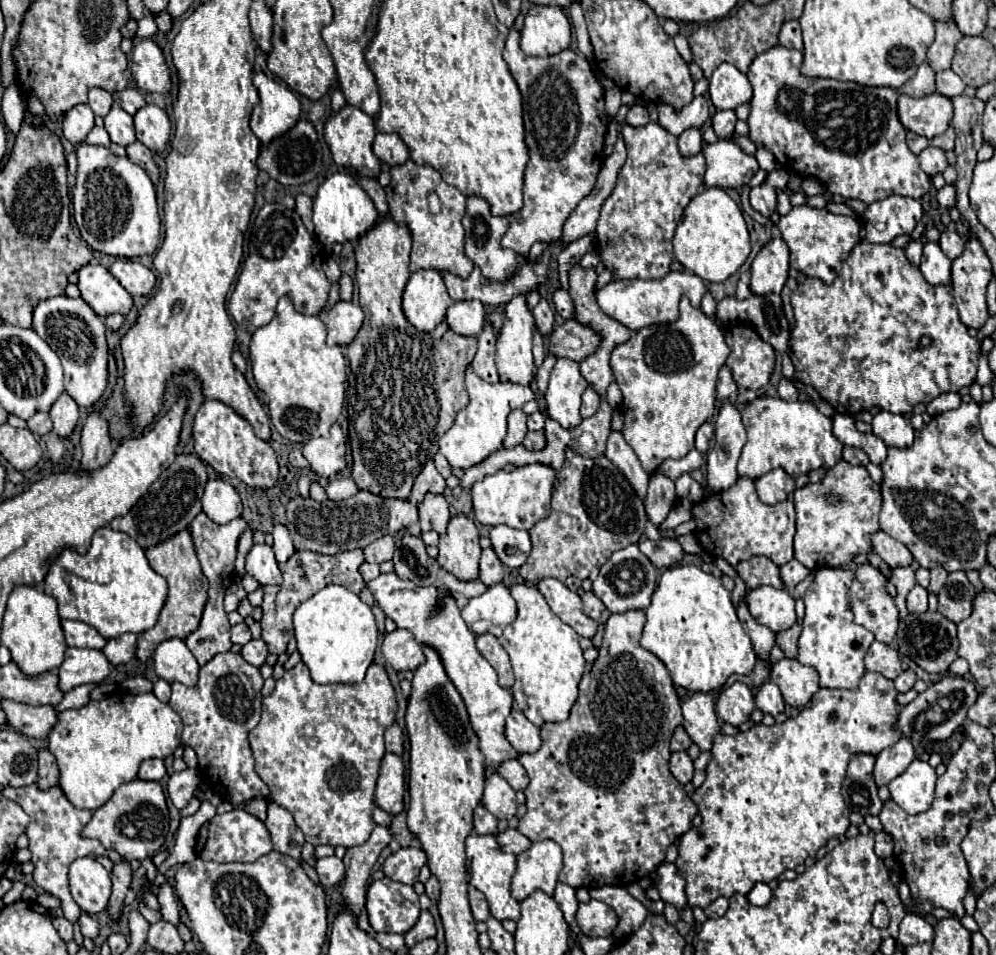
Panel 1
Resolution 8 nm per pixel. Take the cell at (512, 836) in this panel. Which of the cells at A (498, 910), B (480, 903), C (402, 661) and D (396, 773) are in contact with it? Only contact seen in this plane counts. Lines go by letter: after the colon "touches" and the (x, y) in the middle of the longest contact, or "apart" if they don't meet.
A: touches (503, 848)
B: apart
C: apart
D: apart

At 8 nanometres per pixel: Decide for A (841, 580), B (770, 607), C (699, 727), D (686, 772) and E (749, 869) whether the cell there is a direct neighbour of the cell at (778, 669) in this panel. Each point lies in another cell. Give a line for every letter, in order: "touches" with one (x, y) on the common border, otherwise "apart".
A: touches (810, 666)
B: apart
C: apart
D: apart
E: touches (810, 701)

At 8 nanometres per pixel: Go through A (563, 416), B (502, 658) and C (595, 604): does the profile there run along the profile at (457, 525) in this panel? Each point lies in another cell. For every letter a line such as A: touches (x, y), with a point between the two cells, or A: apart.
A: apart
B: apart
C: apart

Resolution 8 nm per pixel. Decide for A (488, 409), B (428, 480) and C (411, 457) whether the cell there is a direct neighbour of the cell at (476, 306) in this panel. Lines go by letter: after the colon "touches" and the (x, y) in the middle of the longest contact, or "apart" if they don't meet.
A: apart
B: apart
C: touches (463, 334)

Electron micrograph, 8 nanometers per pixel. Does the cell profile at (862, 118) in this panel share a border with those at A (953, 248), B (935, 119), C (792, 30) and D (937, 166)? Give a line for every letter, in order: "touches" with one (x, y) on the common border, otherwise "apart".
A: apart
B: touches (898, 115)
C: touches (788, 47)
D: touches (922, 168)

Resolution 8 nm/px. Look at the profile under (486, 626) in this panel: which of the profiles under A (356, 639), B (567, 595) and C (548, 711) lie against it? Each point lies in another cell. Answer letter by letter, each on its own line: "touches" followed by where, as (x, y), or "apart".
A: apart
B: apart
C: touches (516, 610)

